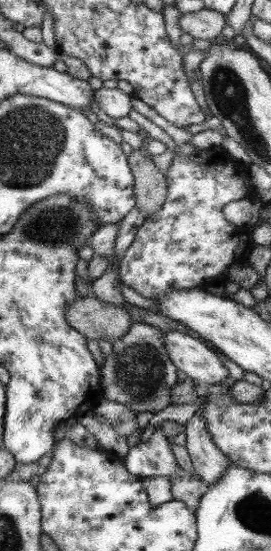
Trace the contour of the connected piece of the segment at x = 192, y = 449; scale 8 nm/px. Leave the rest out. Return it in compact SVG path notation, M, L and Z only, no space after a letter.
M201 404L184 424L185 449L191 458L191 466L205 486L213 485L230 466L209 436L203 420Z

